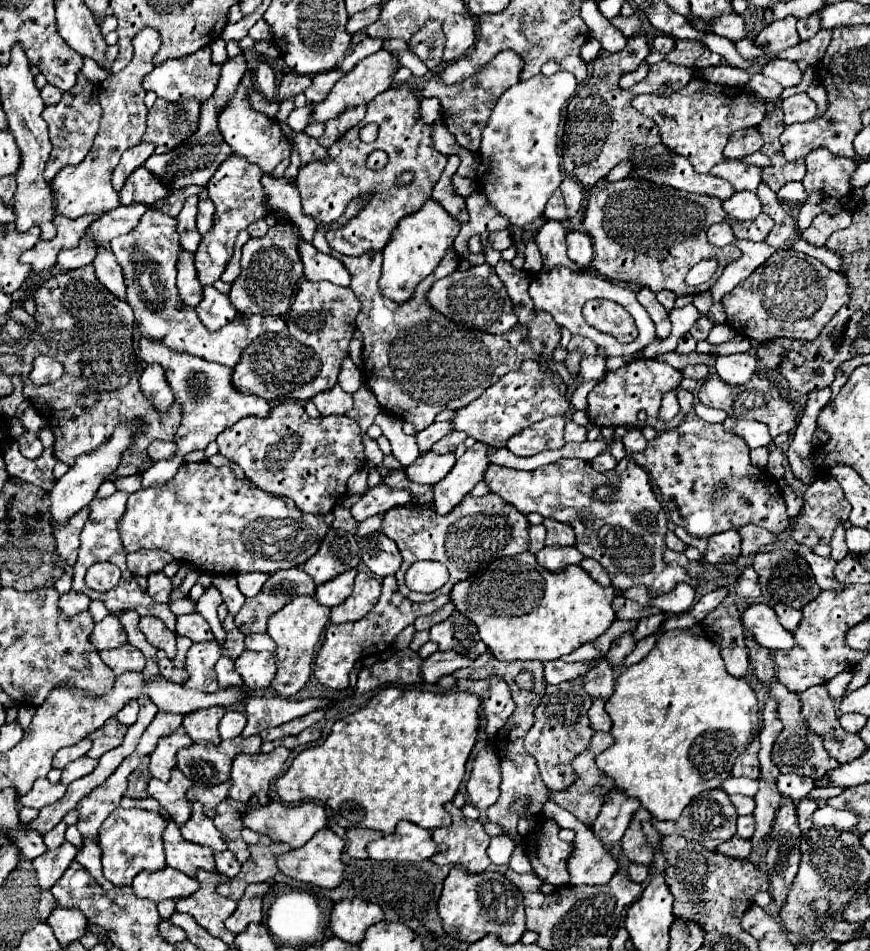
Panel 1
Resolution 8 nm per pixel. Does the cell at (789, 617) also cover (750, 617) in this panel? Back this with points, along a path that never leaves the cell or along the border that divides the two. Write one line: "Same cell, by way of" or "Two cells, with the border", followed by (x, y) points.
Two cells, with the border (772, 606), (773, 609), (776, 611), (776, 616), (778, 616), (780, 624), (782, 624), (782, 626), (787, 631), (793, 633)

